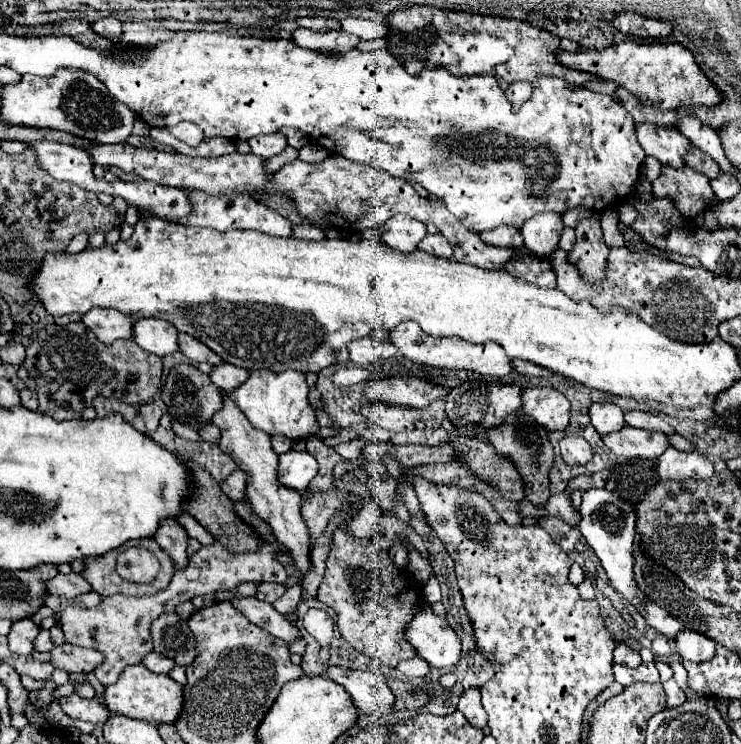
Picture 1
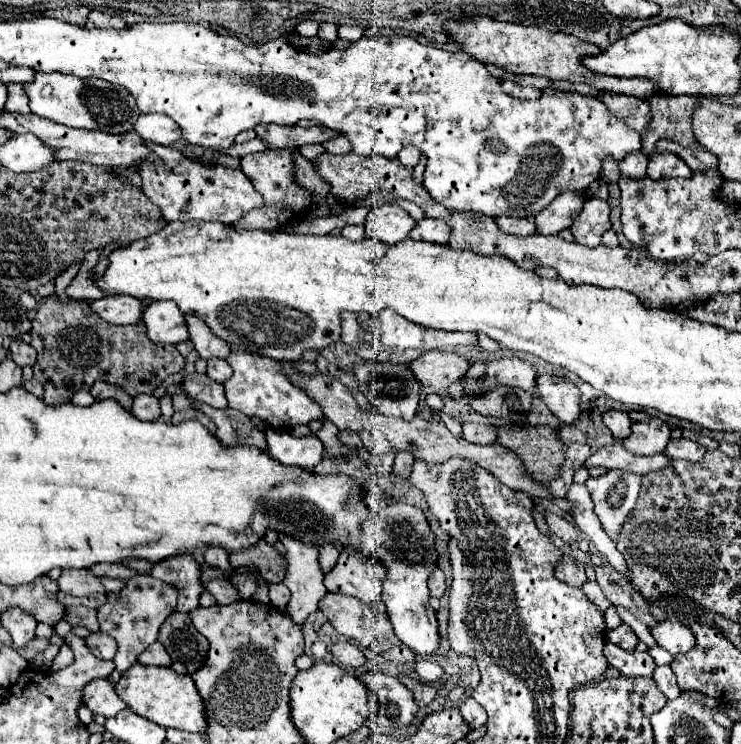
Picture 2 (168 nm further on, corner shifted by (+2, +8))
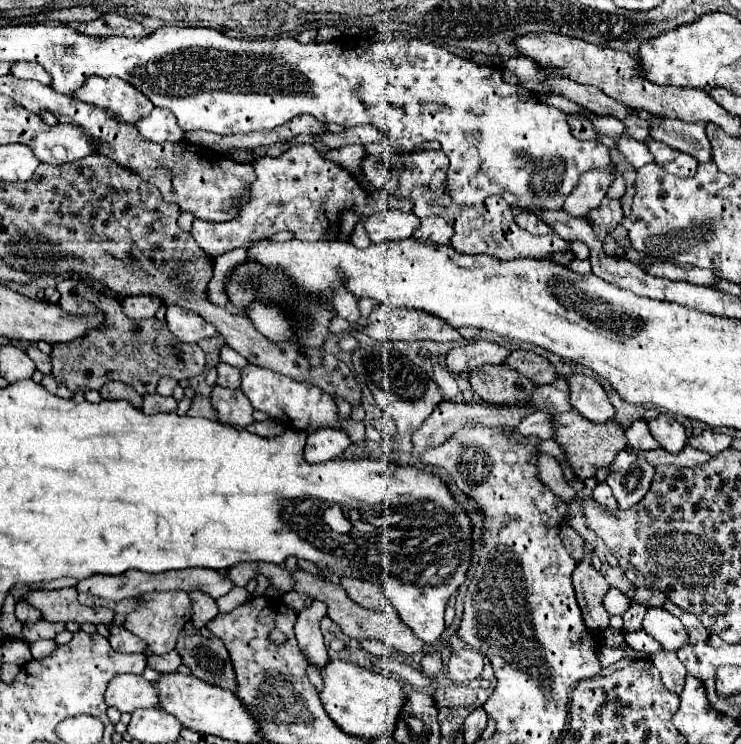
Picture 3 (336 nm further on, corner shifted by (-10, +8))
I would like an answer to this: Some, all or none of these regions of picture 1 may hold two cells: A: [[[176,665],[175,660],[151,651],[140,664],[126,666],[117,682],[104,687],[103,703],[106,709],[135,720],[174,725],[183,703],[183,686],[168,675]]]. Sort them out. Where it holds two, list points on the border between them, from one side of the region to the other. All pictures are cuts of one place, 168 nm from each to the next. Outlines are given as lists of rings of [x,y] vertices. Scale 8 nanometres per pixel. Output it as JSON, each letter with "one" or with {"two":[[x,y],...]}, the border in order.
{"A":{"two":[[140,663],[156,673],[167,675]]}}

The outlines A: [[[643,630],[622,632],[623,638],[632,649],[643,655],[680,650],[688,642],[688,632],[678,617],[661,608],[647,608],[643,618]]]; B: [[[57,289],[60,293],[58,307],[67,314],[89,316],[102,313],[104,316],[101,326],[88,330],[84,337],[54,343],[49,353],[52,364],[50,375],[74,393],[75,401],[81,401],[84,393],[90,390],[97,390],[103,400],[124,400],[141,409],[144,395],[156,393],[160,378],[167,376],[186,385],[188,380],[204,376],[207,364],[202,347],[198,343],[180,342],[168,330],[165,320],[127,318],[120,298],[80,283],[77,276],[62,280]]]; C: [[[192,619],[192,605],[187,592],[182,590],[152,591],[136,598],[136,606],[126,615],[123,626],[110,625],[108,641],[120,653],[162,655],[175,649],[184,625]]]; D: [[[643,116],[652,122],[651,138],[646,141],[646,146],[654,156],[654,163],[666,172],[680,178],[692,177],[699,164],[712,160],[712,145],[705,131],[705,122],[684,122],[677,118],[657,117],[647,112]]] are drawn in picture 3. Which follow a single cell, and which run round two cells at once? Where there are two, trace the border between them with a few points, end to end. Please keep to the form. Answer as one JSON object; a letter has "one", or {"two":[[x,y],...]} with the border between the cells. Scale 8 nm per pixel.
{"A":{"two":[[642,631],[651,635],[664,650]]},"B":{"two":[[98,390],[108,381],[118,380],[128,383],[143,396]]},"C":{"two":[[123,626],[145,643],[145,653]]},"D":{"two":[[651,138],[673,149],[688,153],[699,163]]}}

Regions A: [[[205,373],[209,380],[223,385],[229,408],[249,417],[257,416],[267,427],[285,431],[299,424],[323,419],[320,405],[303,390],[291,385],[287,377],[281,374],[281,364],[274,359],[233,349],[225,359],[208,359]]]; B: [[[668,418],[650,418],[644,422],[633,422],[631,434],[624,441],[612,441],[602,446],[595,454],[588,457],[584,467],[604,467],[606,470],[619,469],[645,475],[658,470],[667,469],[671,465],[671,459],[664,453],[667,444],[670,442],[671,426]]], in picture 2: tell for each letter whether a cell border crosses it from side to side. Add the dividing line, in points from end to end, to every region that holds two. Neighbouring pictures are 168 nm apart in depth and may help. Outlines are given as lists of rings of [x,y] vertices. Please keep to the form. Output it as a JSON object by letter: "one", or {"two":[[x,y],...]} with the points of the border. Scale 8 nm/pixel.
{"A":{"two":[[225,359],[232,372],[223,384]]},"B":{"two":[[622,441],[623,445],[638,455],[663,453]]}}

